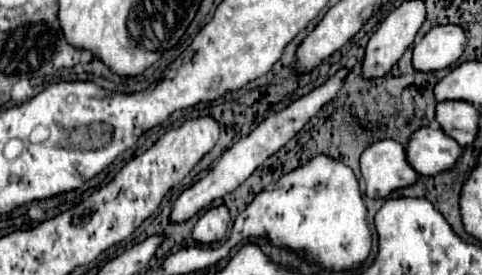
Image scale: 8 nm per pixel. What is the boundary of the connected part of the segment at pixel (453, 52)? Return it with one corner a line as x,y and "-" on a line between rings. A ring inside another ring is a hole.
459,25
433,27
413,47
415,71
437,71
455,63
465,47
465,31

